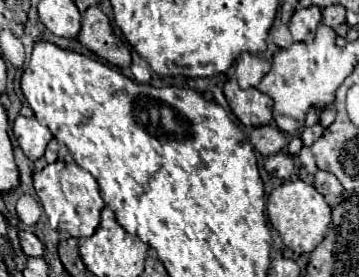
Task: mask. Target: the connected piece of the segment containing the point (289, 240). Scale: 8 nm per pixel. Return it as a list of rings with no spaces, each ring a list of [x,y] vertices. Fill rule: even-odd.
[[[285,181],[267,199],[267,217],[269,223],[277,229],[281,235],[285,247],[289,247],[293,253],[311,253],[327,235],[329,223],[331,223],[331,207],[323,199],[323,195],[305,181]]]

